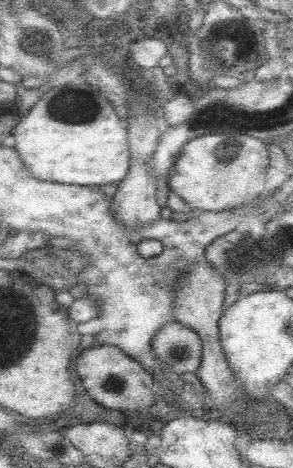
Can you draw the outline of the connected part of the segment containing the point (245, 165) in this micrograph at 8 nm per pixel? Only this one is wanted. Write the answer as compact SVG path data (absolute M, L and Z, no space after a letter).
M242 133L200 135L184 145L167 175L167 184L192 211L222 211L262 195L269 159L266 143L252 136Z

